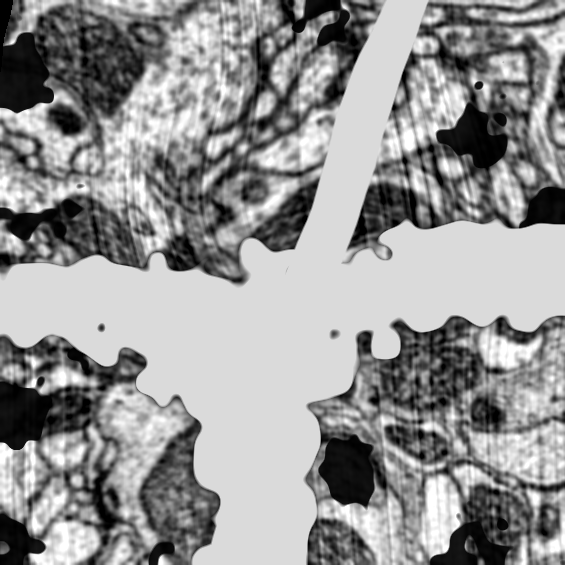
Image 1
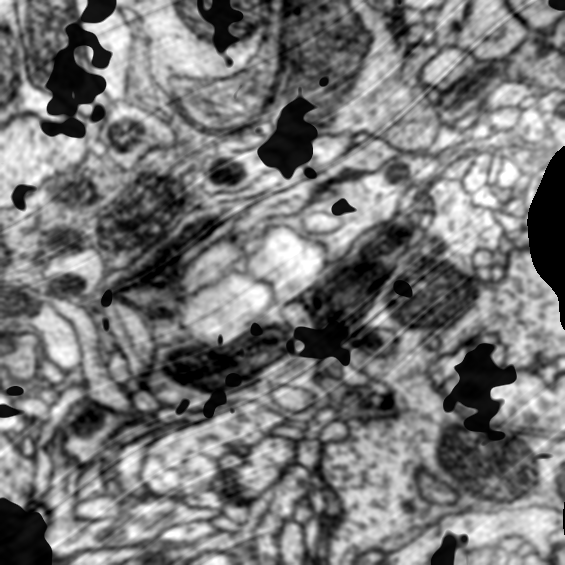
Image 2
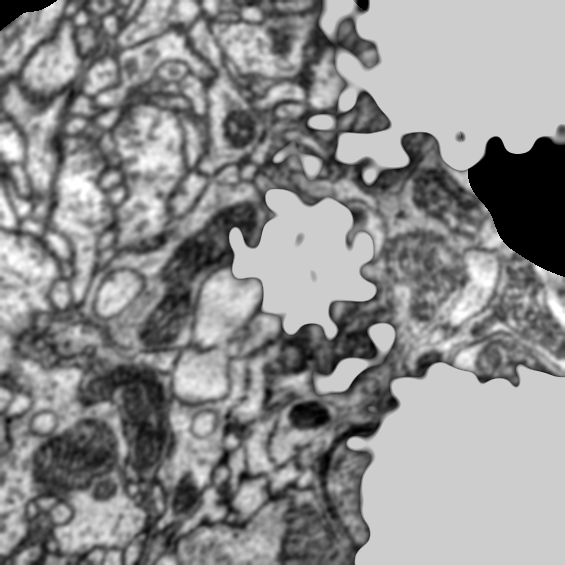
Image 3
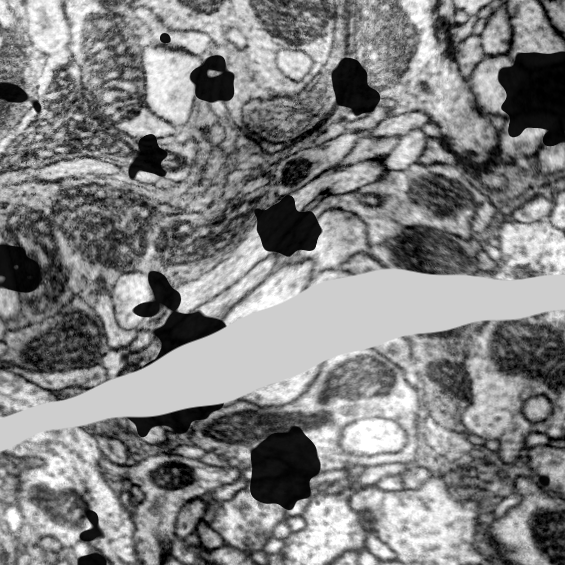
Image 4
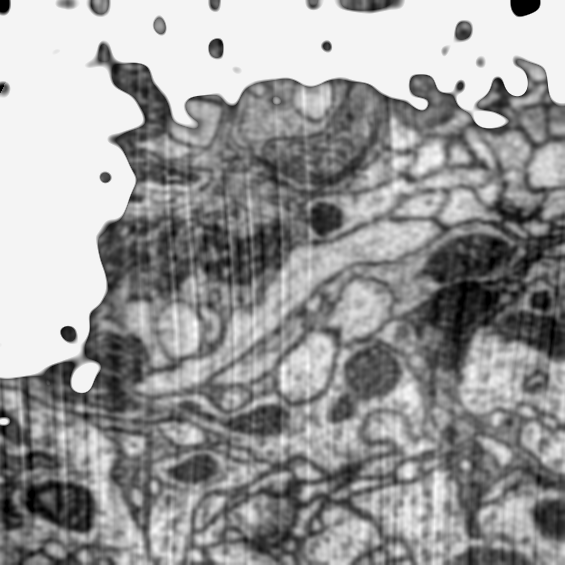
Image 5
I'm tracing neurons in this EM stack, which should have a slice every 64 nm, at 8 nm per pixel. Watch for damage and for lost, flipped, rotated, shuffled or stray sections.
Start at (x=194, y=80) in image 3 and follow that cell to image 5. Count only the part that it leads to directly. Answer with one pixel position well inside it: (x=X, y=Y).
(x=207, y=512)

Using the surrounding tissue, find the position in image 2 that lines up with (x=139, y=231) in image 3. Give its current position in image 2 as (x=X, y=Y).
(x=248, y=421)

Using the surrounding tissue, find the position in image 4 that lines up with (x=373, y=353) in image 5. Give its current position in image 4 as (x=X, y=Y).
(x=371, y=360)

